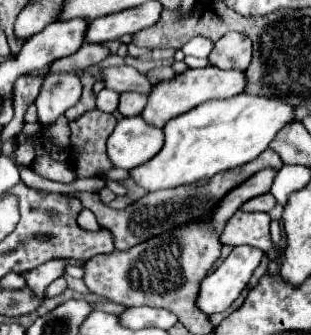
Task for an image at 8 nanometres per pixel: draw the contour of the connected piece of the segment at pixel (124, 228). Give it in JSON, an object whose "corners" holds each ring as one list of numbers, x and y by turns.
{"corners":[[266,149,266,153,262,153,262,157,250,161,250,163,238,167,238,169,222,171,222,173,218,173,210,179,204,179,200,183,190,183,190,185,172,187,172,189,166,189,166,191,148,193,146,197,138,199,136,203,132,203,130,207,126,207,122,211,116,211,116,209,110,209,108,205,104,205,98,199,98,193,76,193,76,197,82,197,82,205,86,205,96,215,96,219,102,227,112,231,116,249,130,249,130,247,134,247,134,245,138,245,138,243,142,243,142,241,146,241,146,239,150,239,158,233,174,229,174,225,190,223,190,221,202,217,202,215,208,215,230,189,234,189,236,185,240,185,242,181,246,181,248,177,252,177,254,173,258,173,260,169,266,169,266,167,274,167,274,169,282,167,280,155,272,149]]}

